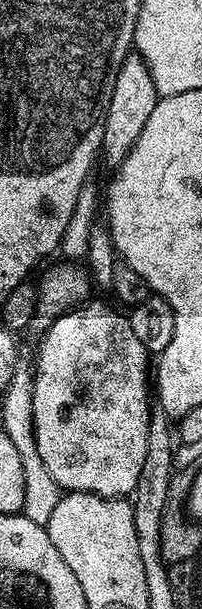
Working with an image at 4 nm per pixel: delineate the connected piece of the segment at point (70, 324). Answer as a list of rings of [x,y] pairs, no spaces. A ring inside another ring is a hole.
[[[86,302],[58,316],[42,335],[45,337],[37,348],[37,361],[34,359],[31,364],[35,442],[39,442],[43,466],[65,492],[125,498],[135,490],[143,458],[147,458],[151,354],[135,338],[128,315],[120,316],[105,304],[93,303]]]

